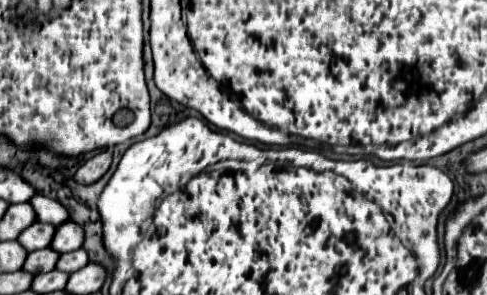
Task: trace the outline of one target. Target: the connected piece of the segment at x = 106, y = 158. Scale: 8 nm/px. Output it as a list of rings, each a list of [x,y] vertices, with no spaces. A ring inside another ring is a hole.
[[[109,151],[97,153],[97,155],[93,155],[89,161],[85,161],[85,163],[79,167],[75,179],[77,179],[79,183],[85,183],[85,185],[95,183],[97,179],[101,179],[101,177],[109,171],[111,163],[113,163],[113,153],[109,153]]]

